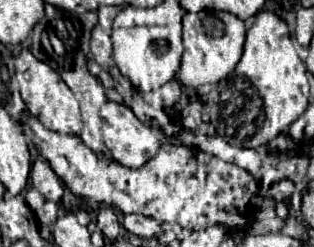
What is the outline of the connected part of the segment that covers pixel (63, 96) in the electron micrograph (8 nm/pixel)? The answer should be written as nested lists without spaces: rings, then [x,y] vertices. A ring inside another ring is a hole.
[[[22,50],[16,60],[16,80],[20,86],[22,102],[26,104],[30,116],[38,118],[48,130],[54,130],[58,134],[72,134],[72,136],[80,134],[82,118],[80,118],[78,100],[68,90],[68,86],[58,78],[58,74],[50,70],[46,64],[38,62],[28,50]]]

